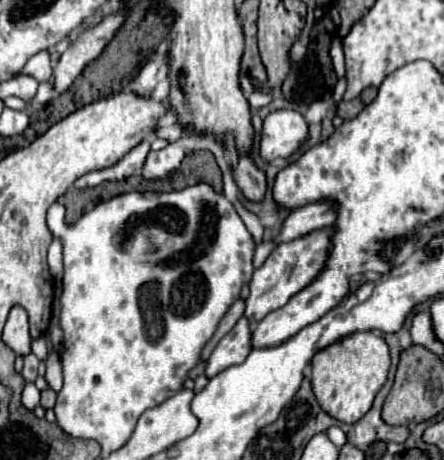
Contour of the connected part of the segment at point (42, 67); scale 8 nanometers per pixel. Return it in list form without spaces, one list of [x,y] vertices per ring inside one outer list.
[[[40,51],[34,57],[28,59],[28,63],[22,69],[24,75],[34,77],[36,81],[48,81],[52,77],[52,63],[48,51]]]

